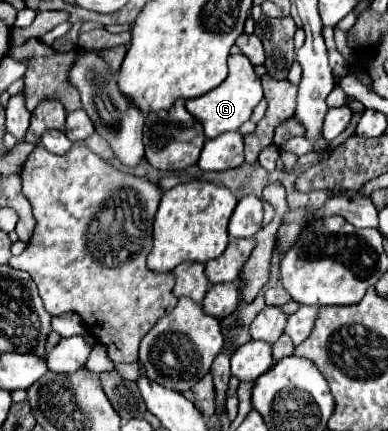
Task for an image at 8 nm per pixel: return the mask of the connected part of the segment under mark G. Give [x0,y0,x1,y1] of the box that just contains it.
[185,53,263,139]

